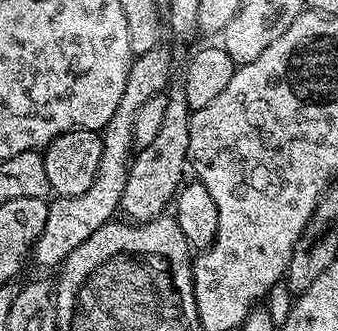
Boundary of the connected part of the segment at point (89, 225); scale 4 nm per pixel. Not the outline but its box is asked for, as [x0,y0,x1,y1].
[32,46,173,266]

